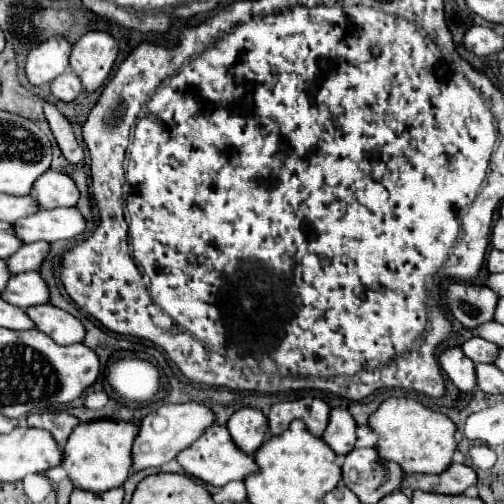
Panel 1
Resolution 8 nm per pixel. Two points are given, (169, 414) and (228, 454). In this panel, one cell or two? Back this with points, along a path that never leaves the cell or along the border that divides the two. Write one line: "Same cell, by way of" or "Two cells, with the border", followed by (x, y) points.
Two cells, with the border (175, 459), (180, 451), (190, 446), (198, 437), (202, 436), (202, 433), (208, 427), (215, 424)

